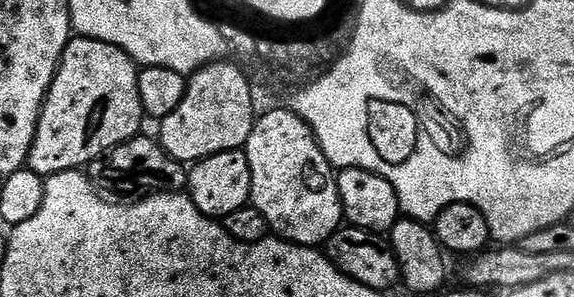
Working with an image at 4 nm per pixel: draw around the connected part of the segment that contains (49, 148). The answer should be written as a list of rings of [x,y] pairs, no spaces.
[[[71,38],[46,94],[26,167],[43,177],[86,169],[116,145],[135,138],[144,120],[138,73],[134,60],[116,45]]]

